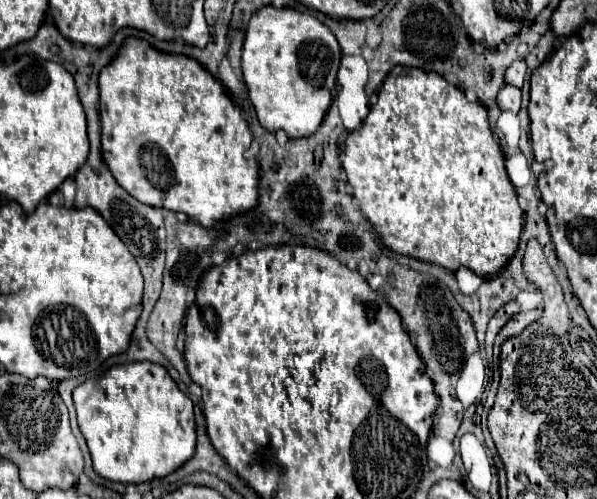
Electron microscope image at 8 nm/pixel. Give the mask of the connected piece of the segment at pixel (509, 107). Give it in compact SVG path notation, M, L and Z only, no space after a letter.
M504 85L498 93L498 107L502 111L512 111L518 113L520 111L520 91L516 87Z

